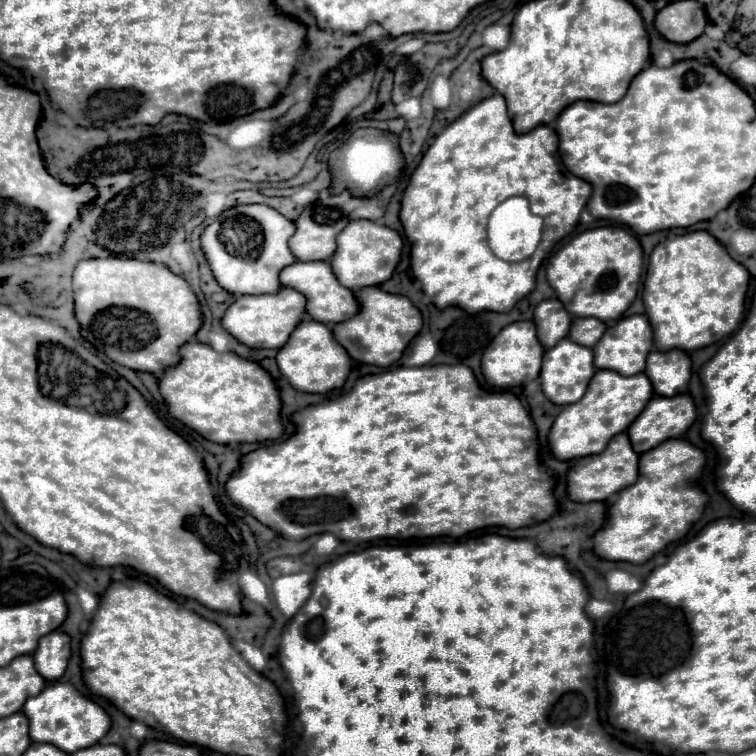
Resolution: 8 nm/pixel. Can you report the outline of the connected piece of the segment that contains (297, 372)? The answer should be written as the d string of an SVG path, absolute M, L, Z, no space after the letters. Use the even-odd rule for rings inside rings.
M304 320L292 332L288 344L280 348L276 362L280 372L296 390L310 394L326 394L330 390L342 388L352 370L352 358L348 352L344 352L344 348L340 348L340 342L336 342L332 328L326 324L316 324L316 320Z

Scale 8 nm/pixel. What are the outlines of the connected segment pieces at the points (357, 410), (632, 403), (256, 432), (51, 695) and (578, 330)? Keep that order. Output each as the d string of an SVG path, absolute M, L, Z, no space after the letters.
M434 364L434 366L420 366L420 368L394 368L382 374L372 374L366 378L360 378L354 388L346 394L342 394L338 400L308 406L292 416L296 422L296 432L282 442L276 442L268 448L260 448L248 456L242 458L242 468L236 472L228 484L226 492L232 498L234 504L248 510L252 516L256 516L262 524L274 528L286 538L306 538L310 534L320 532L332 532L340 540L352 540L352 542L368 542L374 538L432 538L432 536L452 536L460 538L468 532L488 528L488 526L506 526L506 528L524 528L532 522L544 522L560 512L558 502L554 498L554 484L556 478L548 474L538 456L538 446L534 442L536 438L536 426L528 414L528 410L520 404L520 400L512 392L488 392L484 390L472 368L466 364Z
M598 370L590 380L584 398L576 404L568 404L554 420L548 436L552 454L558 460L572 460L602 452L608 446L608 440L612 440L612 436L628 430L628 426L640 416L652 396L652 382L646 374L622 376L614 370Z
M188 342L180 350L182 362L176 368L168 368L160 378L160 392L168 402L168 410L174 418L190 426L192 430L200 432L206 440L216 444L244 444L244 442L266 442L278 440L284 434L284 424L280 418L282 400L280 390L274 384L268 370L264 370L258 362L244 360L232 352L216 352L208 344Z
M70 682L48 684L38 696L26 700L22 712L30 720L30 738L34 742L54 744L66 754L98 744L108 734L112 724L106 710L96 702L92 702L90 698L86 698L84 694L80 694Z
M574 318L568 338L576 340L576 344L584 344L584 346L592 348L600 340L600 336L604 336L604 332L606 332L606 324L602 320Z

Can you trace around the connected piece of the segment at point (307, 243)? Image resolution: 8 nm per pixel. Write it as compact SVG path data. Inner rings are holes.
M344 190L340 194L330 194L322 200L316 200L314 204L306 206L304 212L300 214L300 218L294 222L296 224L296 232L290 240L290 250L296 256L296 260L304 260L304 262L312 262L312 260L332 260L334 252L336 252L336 236L348 226L350 222L350 214L348 214L348 202L350 202L350 192Z

